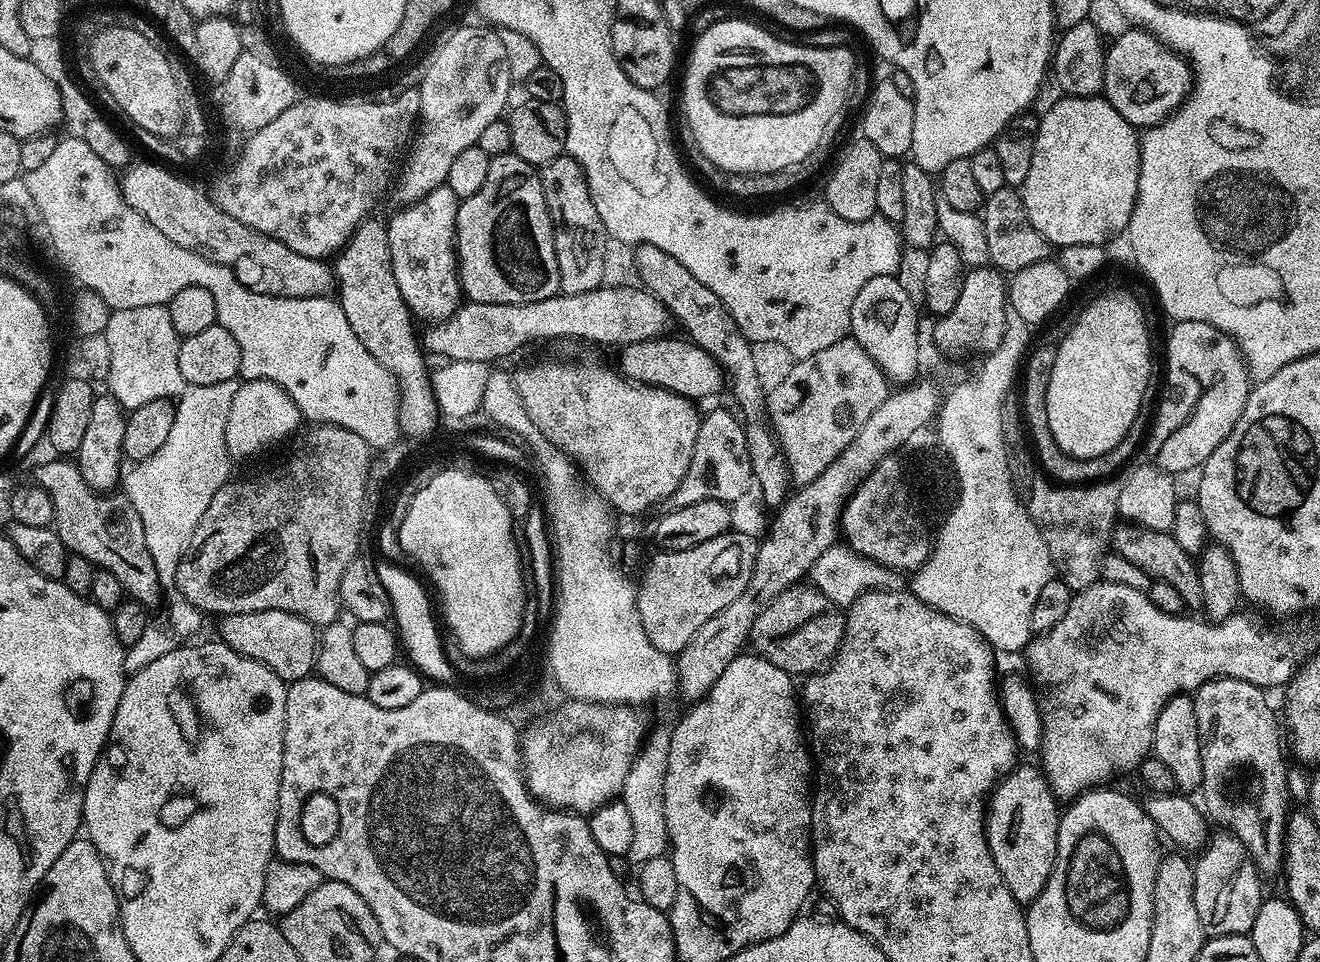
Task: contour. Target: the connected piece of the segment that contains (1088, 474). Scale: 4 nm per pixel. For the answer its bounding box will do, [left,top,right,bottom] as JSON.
[1022,345,1118,486]

